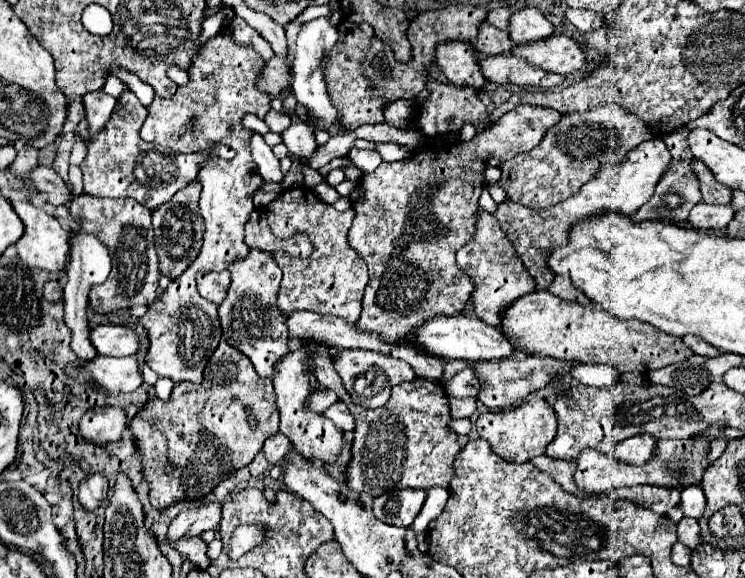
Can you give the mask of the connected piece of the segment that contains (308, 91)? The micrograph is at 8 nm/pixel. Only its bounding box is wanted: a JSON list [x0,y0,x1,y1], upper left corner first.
[291,17,339,127]

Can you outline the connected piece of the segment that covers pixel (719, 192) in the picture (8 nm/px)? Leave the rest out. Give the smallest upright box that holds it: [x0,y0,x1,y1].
[693,161,729,203]

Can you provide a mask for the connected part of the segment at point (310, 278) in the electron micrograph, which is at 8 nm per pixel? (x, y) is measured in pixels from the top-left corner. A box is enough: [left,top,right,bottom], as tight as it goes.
[265,187,369,323]

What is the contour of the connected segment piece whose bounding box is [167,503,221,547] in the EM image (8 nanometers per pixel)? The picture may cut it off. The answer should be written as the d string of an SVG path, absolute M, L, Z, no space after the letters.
M207 503L201 507L185 507L169 525L167 543L173 543L179 537L199 537L203 529L215 529L221 523L221 503Z

